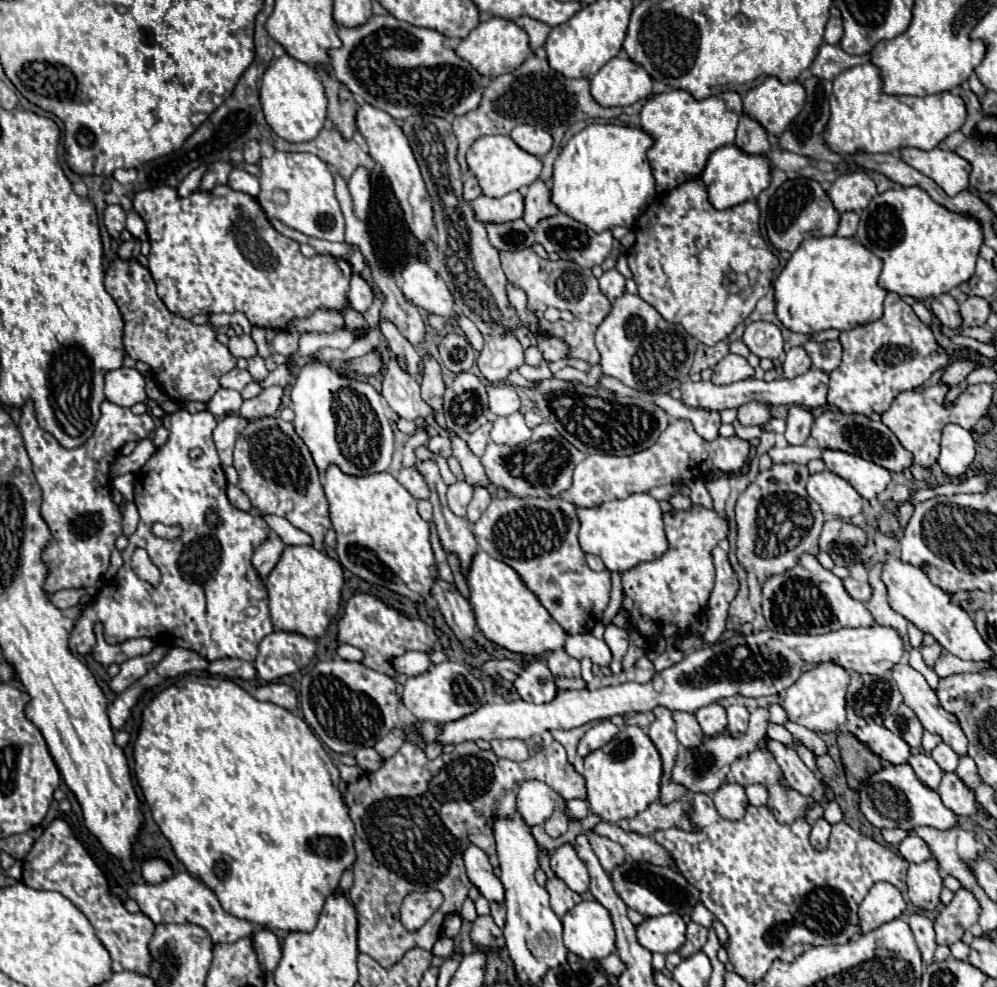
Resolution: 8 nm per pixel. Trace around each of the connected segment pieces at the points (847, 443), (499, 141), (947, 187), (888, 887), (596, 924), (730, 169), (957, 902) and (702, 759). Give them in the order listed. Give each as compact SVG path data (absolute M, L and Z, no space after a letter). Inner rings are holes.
M824 411L820 417L816 417L812 425L812 437L818 441L820 447L830 447L830 449L840 449L852 455L860 455L890 473L902 473L906 467L914 463L914 457L910 451L906 451L896 435L880 421L872 421L864 415L846 415L840 411Z
M486 135L474 141L474 145L466 153L466 163L470 173L478 179L478 185L486 197L502 197L510 191L518 191L534 183L542 171L542 163L538 157L520 149L506 135Z
M908 147L900 151L900 157L932 181L944 189L946 195L958 195L960 191L968 189L968 177L970 177L970 163L962 159L954 151L946 149L932 149L922 151L916 147Z
M886 881L876 883L860 903L858 915L860 915L862 933L876 929L888 923L890 919L898 919L904 913L904 909L906 909L906 901L892 883Z
M582 901L564 917L564 945L584 957L602 959L616 951L616 933L610 911L598 901Z
M726 145L716 149L700 173L702 183L706 185L708 191L708 201L714 205L714 209L730 209L734 205L746 203L746 201L756 201L760 191L764 191L770 185L770 161L768 157L762 155L742 155L738 147Z
M960 887L954 893L954 899L950 905L946 905L936 921L934 921L934 931L936 931L936 943L938 945L952 945L964 937L964 933L978 921L980 915L980 903L968 891L966 887Z
M756 707L750 713L748 733L744 733L742 737L732 737L732 735L704 737L700 747L682 749L676 757L672 779L676 783L682 783L692 793L714 793L724 783L726 771L730 771L730 763L734 763L734 759L738 759L738 755L746 755L746 751L754 751L756 743L760 743L766 737L766 729L768 729L768 709Z

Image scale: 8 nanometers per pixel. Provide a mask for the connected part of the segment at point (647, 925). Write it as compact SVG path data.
M668 913L650 917L636 927L638 941L648 951L658 953L672 953L678 951L686 943L686 923L680 915Z

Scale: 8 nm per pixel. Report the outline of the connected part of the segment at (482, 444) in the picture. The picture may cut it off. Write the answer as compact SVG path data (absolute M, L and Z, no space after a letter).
M490 423L482 425L478 431L468 435L468 447L480 457L488 445L488 439L490 439Z

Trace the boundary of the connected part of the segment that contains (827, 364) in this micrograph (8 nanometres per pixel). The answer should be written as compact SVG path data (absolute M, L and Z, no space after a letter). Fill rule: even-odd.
M808 341L804 345L804 349L808 351L812 365L824 373L834 371L840 365L842 359L842 345L840 341L826 341L826 343L816 343L816 341Z

